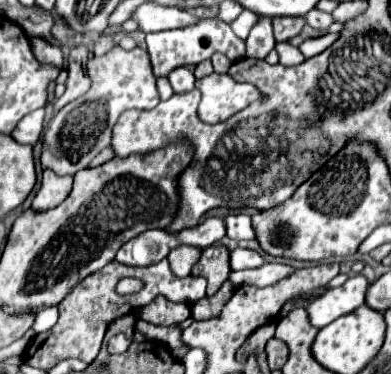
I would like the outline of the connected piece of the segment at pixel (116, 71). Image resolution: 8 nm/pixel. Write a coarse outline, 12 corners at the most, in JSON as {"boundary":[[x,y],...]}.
{"boundary":[[149,54],[87,62],[91,90],[51,118],[41,166],[77,174],[127,108],[159,104]]}

